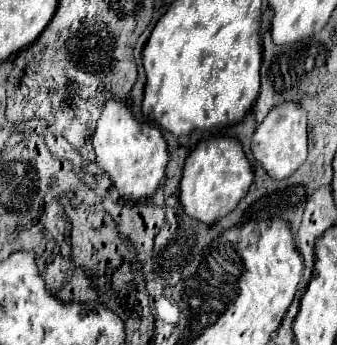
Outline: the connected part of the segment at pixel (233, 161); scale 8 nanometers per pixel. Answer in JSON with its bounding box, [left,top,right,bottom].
[181,137,253,225]

